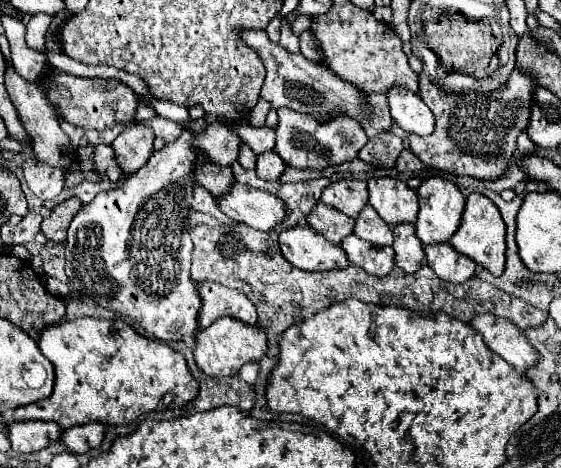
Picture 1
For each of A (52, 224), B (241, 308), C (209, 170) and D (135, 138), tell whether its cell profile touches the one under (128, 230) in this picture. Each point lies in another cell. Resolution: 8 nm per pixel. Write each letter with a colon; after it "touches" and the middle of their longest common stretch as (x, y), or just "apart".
A: touches (71, 222)
B: touches (196, 289)
C: touches (206, 158)
D: touches (142, 165)

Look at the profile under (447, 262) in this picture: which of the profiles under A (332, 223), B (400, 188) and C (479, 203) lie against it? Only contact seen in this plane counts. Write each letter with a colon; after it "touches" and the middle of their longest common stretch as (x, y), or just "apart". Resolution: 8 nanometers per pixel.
A: apart
B: apart
C: touches (462, 253)

